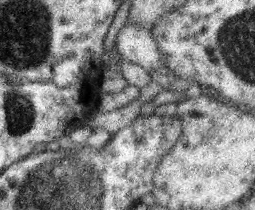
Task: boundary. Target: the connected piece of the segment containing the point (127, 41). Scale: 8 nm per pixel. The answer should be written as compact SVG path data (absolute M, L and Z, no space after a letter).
M126 22L116 35L114 49L124 59L146 71L155 69L158 73L164 72L165 67L156 42L152 40L151 31L144 30L139 25Z

